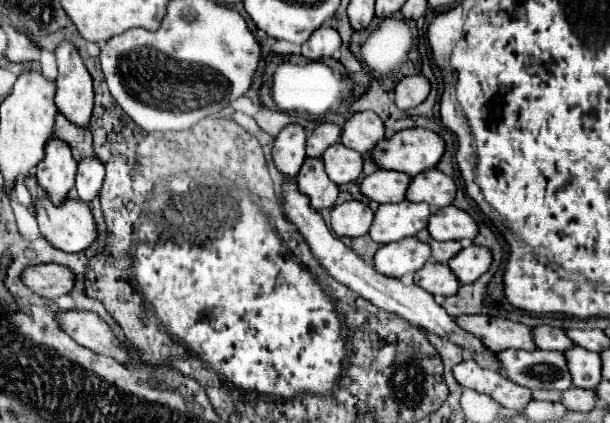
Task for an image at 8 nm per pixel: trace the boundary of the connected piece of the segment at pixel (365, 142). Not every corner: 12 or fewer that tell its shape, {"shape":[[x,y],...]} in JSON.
{"shape":[[373,111],[355,113],[341,143],[363,155],[385,139]]}

